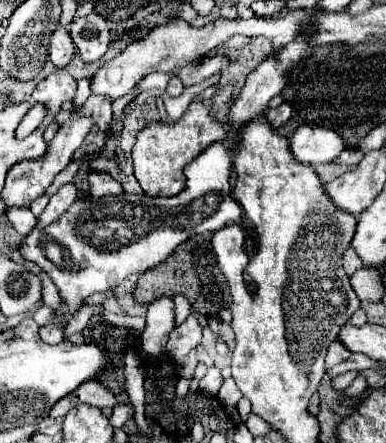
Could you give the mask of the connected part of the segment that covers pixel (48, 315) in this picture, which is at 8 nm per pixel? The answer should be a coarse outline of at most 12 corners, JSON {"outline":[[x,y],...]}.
{"outline":[[43,305],[33,315],[39,326],[51,324],[54,311]]}

